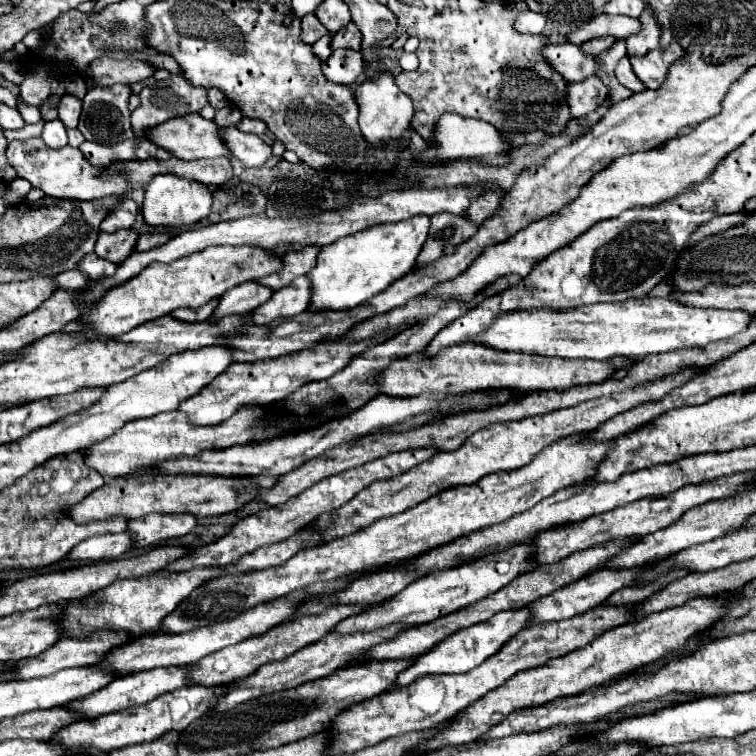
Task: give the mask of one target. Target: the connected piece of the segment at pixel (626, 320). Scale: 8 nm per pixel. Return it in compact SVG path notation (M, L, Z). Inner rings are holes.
M672 298L626 300L622 304L590 304L586 308L572 308L570 312L554 312L554 308L528 308L518 312L506 312L506 316L498 316L498 320L494 320L490 328L482 332L482 336L476 336L472 342L486 344L494 350L558 358L642 358L648 354L706 346L708 342L730 338L742 332L748 326L750 318L752 314L740 310L726 312L710 308L688 308ZM580 352L590 352L590 356L584 356Z

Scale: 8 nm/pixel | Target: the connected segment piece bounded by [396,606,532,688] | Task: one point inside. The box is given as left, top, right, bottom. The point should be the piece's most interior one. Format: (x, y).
(465, 650)

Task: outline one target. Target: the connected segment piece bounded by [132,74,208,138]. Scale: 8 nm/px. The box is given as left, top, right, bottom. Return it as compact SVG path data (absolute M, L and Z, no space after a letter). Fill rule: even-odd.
M172 74L170 78L160 80L154 86L144 88L138 96L140 96L140 106L132 114L132 130L134 130L134 134L138 138L144 138L146 130L156 126L156 124L162 124L166 120L172 120L172 118L178 118L178 116L186 116L186 114L192 114L192 112L200 112L208 104L206 88L194 88L180 74Z

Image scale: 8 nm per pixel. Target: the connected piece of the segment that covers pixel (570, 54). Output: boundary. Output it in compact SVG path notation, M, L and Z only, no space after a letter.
M550 44L542 50L544 60L568 82L580 82L596 74L596 56L586 56L576 44Z

